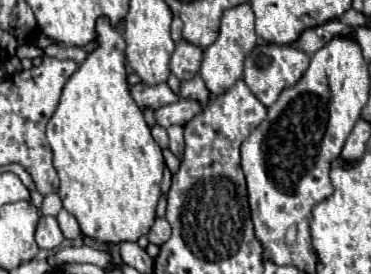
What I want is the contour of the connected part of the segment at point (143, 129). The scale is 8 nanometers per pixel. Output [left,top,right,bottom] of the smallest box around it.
[47,16,165,244]

